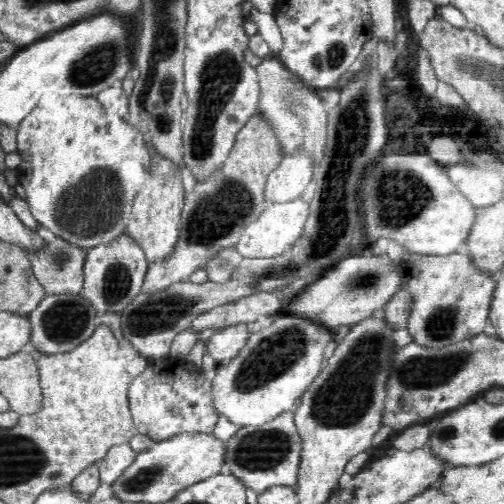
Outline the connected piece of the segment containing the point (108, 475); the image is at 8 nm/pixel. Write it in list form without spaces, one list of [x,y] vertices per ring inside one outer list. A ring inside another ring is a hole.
[[[129,443],[112,446],[106,457],[98,462],[101,482],[104,484],[116,483],[124,471],[135,462],[137,455]]]

